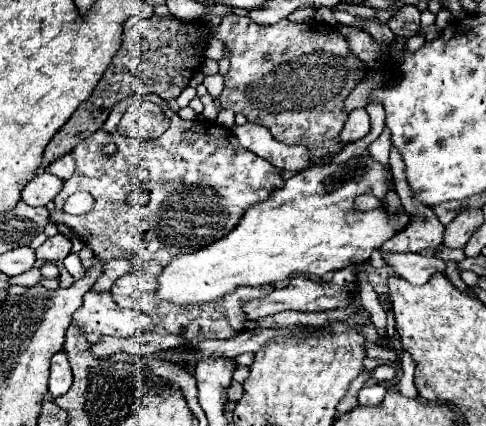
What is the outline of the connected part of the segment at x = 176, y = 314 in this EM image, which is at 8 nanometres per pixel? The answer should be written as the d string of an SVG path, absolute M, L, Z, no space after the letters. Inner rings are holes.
M134 96L116 104L106 124L72 150L76 172L54 198L54 204L64 204L70 194L82 190L92 194L94 208L88 214L70 216L62 212L62 206L56 206L56 212L50 214L50 222L68 224L100 260L130 258L138 262L136 270L118 278L110 290L120 308L136 308L148 314L158 326L166 328L170 334L182 336L190 344L226 336L228 324L232 336L244 322L230 322L230 318L228 322L220 322L218 318L202 322L200 304L196 304L196 308L184 308L168 304L168 300L156 300L156 276L172 256L194 252L232 232L240 216L244 216L252 204L264 202L270 192L284 186L280 170L246 150L230 128L210 120L182 120L162 98L158 98L158 106L164 108L170 118L166 134L148 142L120 136L116 126L130 102L134 102ZM108 142L118 142L114 158L100 154L102 146Z

